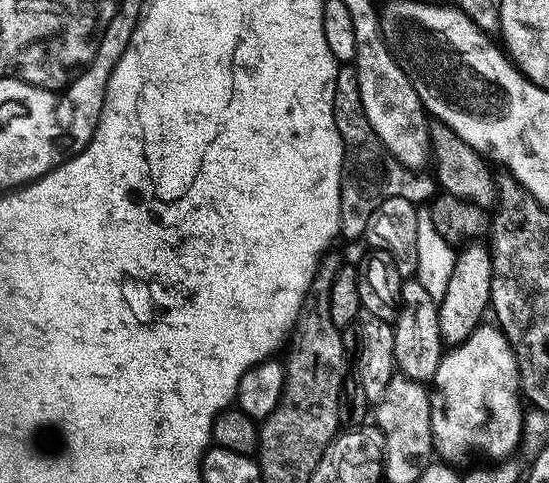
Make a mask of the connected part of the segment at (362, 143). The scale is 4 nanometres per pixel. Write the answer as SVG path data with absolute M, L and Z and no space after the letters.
M339 66L336 85L332 89L332 118L336 121L336 129L340 129L340 141L344 145L344 161L340 168L340 186L338 188L338 210L340 211L340 235L344 240L359 239L365 236L370 227L370 218L376 208L388 197L404 197L404 201L412 201L415 205L425 204L433 200L436 194L436 183L429 174L415 173L411 168L405 167L396 156L376 137L372 125L368 125L368 117L364 113L364 105L360 101L360 85L353 66Z

